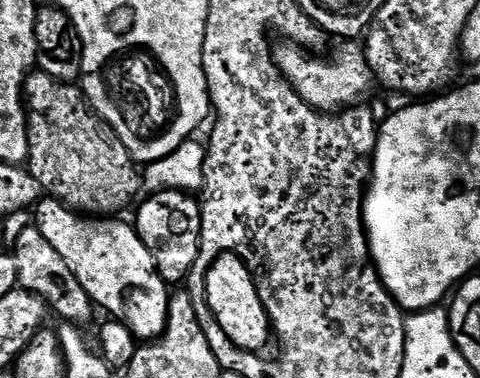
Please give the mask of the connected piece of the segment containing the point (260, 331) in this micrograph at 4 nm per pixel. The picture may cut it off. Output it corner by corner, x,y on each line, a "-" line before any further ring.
223,253
208,269
204,276
206,283
206,299
214,319
218,319
218,327
226,331
226,335
238,347
253,351
263,350
263,345
273,340
272,320
268,318
266,307
258,295
256,278
249,262
243,261
237,253

